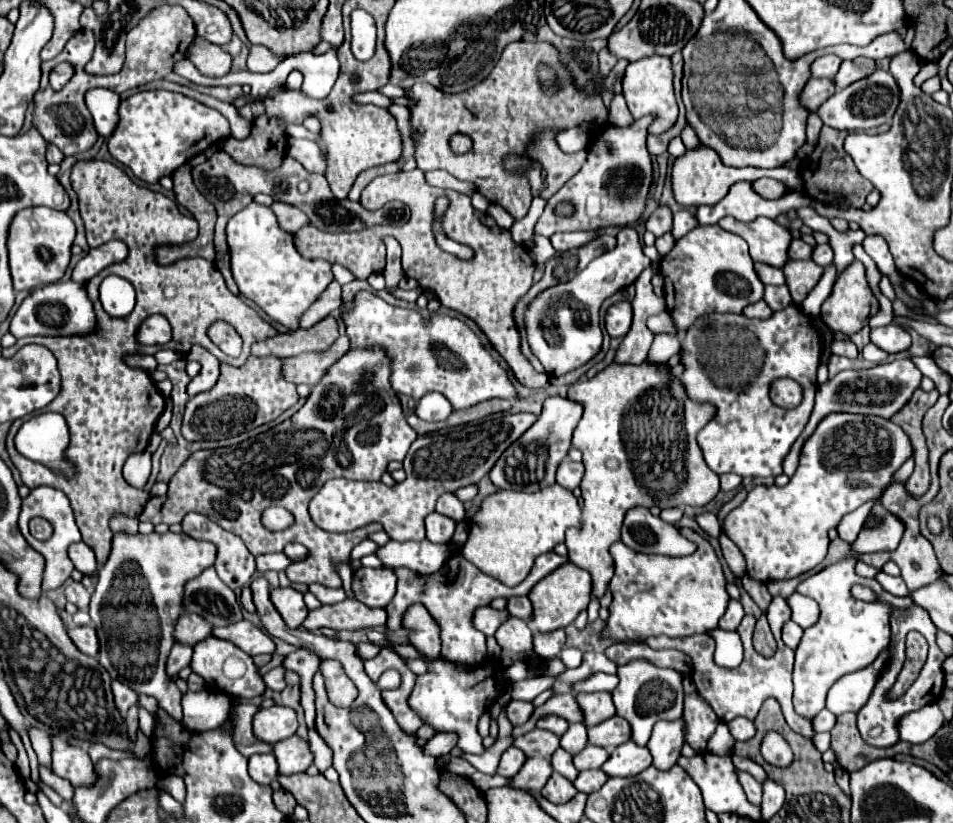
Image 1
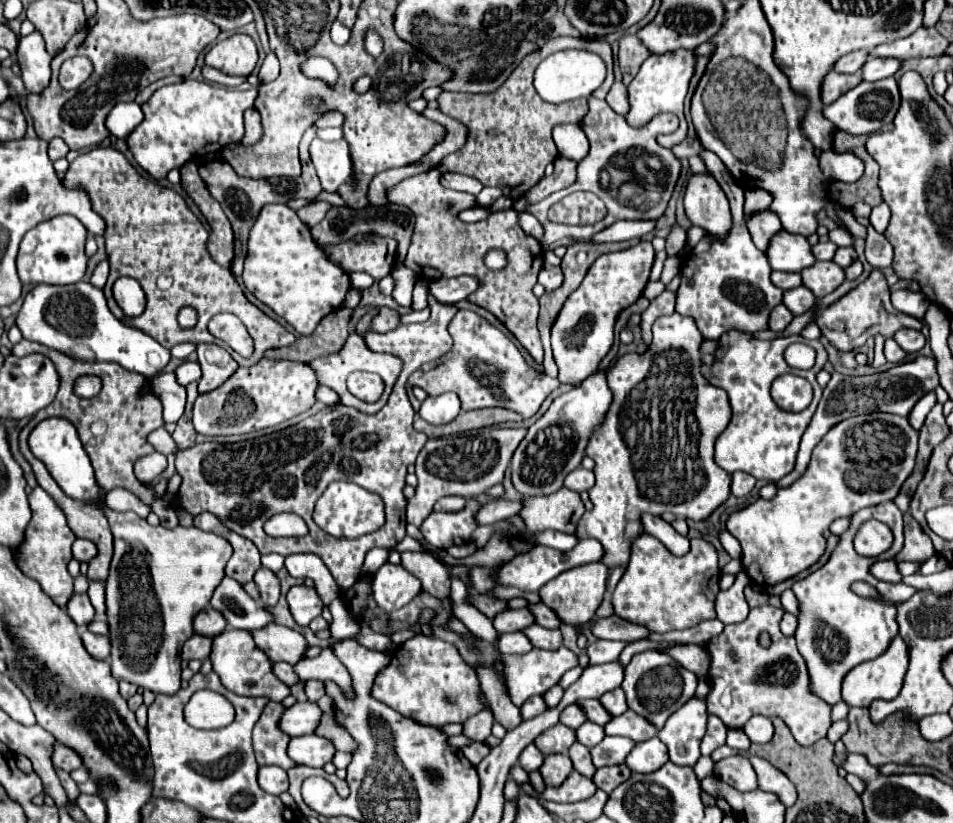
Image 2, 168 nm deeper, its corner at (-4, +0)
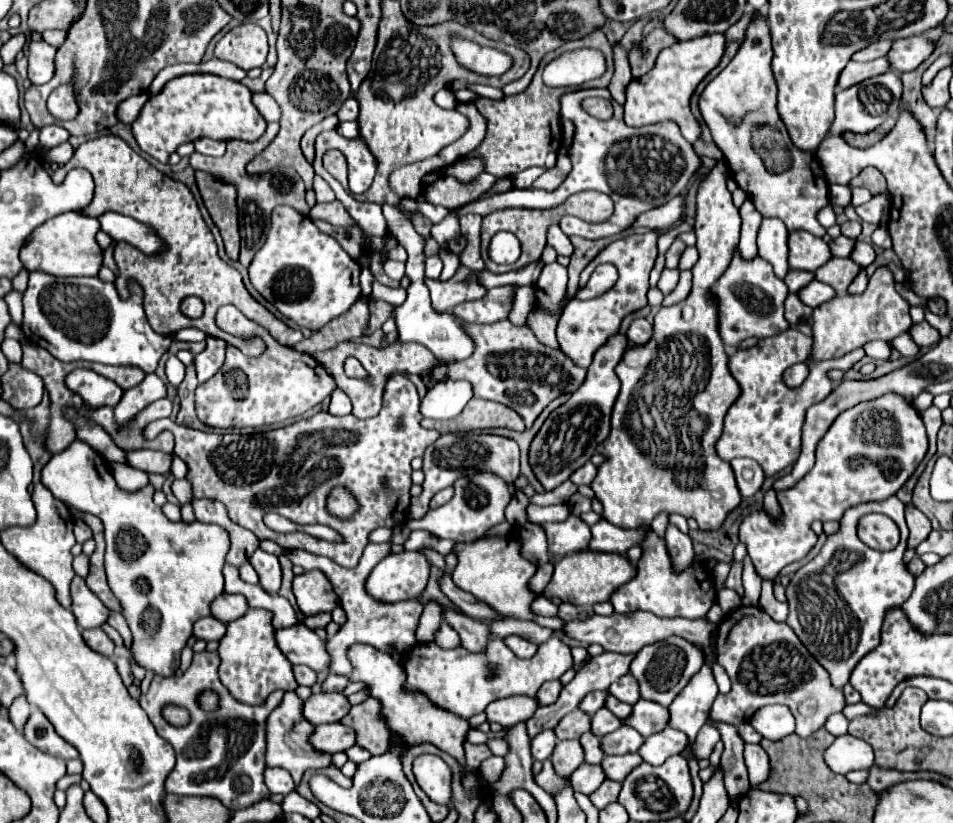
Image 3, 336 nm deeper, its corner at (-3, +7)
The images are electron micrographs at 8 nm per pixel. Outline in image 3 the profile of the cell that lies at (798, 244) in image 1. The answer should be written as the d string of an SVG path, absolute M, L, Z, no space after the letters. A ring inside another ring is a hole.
M840 236L830 242L830 250L834 252L834 256L844 256L844 258L848 258L852 254L854 246L856 246L856 240L846 238L846 236Z

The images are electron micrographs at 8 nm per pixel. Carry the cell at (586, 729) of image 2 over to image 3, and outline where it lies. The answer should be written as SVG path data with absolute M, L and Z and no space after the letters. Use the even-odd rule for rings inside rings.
M602 708L592 716L592 734L602 738L602 736L618 730L622 724L624 722L620 718L616 718L608 708Z

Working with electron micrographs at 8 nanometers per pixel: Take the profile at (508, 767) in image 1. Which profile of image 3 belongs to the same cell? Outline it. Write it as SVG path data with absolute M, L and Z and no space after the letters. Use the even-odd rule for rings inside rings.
M544 730L536 738L532 738L532 756L534 756L534 760L542 762L542 760L550 758L554 748L556 748L556 742L558 742L558 738L556 738L554 730Z

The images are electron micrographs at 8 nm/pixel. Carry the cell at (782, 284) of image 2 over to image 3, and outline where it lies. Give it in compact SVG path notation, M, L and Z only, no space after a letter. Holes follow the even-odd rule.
M790 270L786 276L786 286L790 292L800 292L804 286L808 286L814 280L814 272L802 272L802 270Z

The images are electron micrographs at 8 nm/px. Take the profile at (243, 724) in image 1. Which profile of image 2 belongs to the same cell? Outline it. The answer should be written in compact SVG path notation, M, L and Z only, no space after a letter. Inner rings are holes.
M269 701L265 705L265 709L253 729L253 751L255 751L259 765L279 765L283 769L289 769L289 767L293 767L291 759L285 753L289 735L285 735L277 727L281 713L283 713L281 703Z

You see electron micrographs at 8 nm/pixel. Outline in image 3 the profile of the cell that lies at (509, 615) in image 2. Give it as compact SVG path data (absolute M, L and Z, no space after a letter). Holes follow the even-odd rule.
M540 596L540 600L534 600L532 608L536 614L542 614L542 616L558 616L558 606L552 604L546 596Z

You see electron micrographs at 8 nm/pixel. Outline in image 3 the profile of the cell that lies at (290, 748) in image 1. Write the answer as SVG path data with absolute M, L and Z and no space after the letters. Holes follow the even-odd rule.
M322 724L316 728L314 738L310 738L314 742L314 748L322 750L322 752L342 752L348 750L356 744L356 732L344 724Z

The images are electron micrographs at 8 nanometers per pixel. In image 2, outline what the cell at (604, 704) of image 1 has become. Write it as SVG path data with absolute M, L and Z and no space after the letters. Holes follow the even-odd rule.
M615 689L615 691L605 693L603 697L599 697L599 701L601 701L601 705L607 709L607 713L613 715L613 717L617 717L617 715L621 715L621 713L627 711L625 695L623 695L621 689Z

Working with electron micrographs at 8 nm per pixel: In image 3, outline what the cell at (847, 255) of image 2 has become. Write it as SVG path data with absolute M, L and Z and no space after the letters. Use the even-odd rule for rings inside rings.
M858 242L850 258L852 258L852 260L856 260L858 264L862 264L862 266L866 268L866 266L870 266L870 264L874 262L874 258L876 258L876 252L874 252L874 248L872 248L870 244L864 244L864 242Z

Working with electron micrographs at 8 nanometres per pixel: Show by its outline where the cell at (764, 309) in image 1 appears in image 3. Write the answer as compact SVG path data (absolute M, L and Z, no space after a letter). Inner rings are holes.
M788 294L788 298L786 298L786 320L790 320L790 324L796 326L802 320L810 320L810 316L812 316L812 308L802 304L798 294Z

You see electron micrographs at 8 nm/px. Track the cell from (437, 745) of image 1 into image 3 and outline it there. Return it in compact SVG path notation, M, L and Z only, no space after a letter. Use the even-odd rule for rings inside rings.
M508 696L502 700L494 700L488 704L486 714L488 722L498 722L504 728L516 726L518 722L530 720L530 716L538 710L538 700L530 696Z

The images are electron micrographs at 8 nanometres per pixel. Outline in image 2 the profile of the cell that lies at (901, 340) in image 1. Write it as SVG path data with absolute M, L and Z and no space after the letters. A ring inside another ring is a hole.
M899 329L893 339L897 341L897 345L907 351L907 353L915 353L919 351L923 345L925 345L925 337L921 331L915 331L915 329Z

